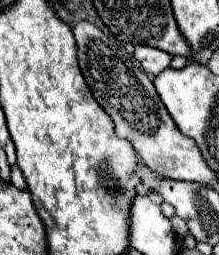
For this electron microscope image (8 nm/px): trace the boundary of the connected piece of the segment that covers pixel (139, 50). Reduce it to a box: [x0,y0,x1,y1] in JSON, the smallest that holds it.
[134,45,172,77]

